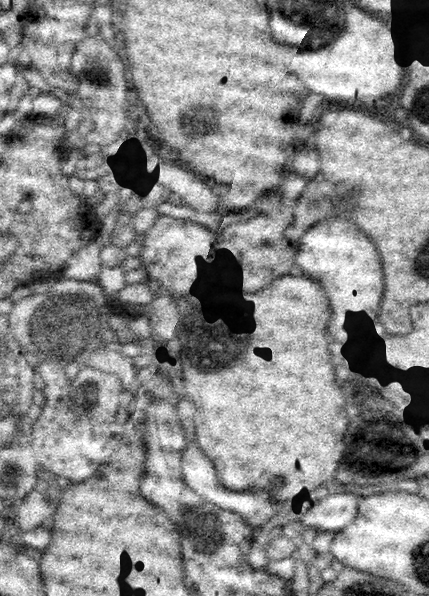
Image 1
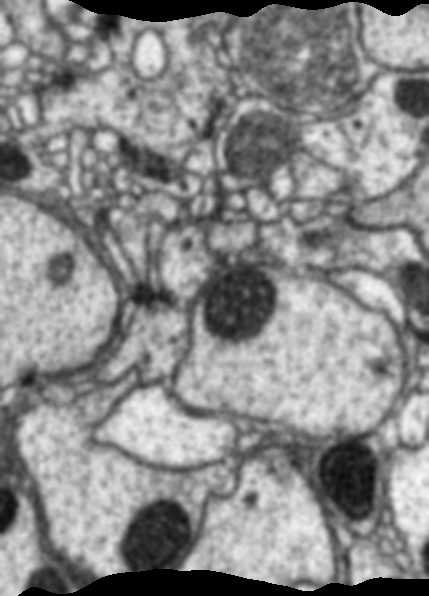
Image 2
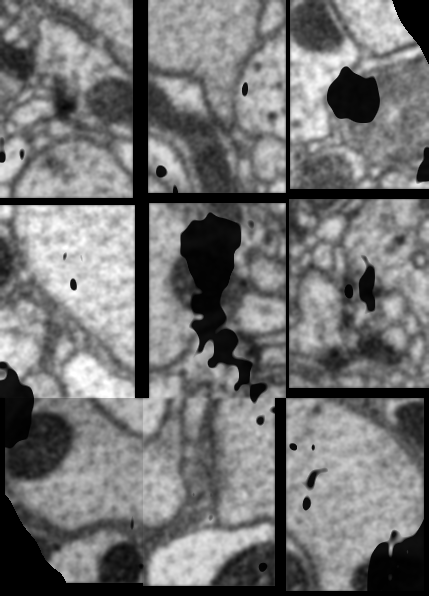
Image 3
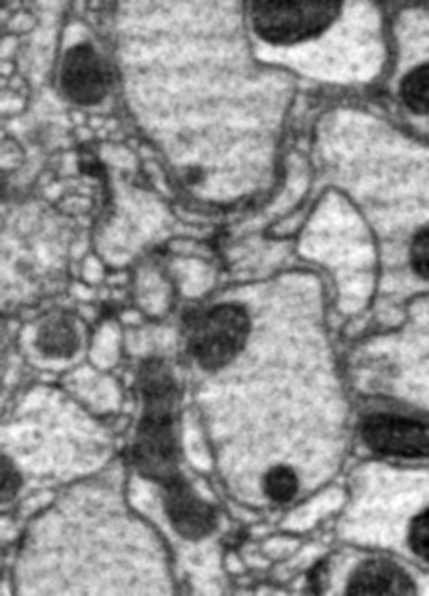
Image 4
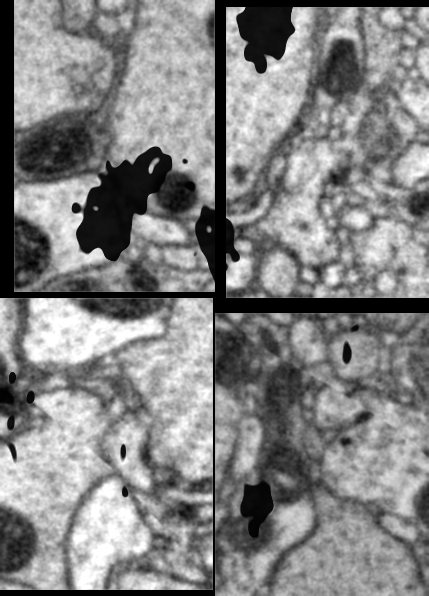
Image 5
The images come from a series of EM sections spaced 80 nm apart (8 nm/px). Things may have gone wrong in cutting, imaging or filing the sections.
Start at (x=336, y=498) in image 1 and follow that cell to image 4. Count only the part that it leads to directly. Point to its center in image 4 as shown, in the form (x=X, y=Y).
(x=329, y=501)

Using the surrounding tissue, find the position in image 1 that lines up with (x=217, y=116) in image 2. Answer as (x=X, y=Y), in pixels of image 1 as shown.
(x=37, y=284)

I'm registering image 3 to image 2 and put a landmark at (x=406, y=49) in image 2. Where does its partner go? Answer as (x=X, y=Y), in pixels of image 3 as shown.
(x=358, y=19)

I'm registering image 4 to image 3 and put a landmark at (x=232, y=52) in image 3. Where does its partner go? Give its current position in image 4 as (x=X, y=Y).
(x=85, y=497)

